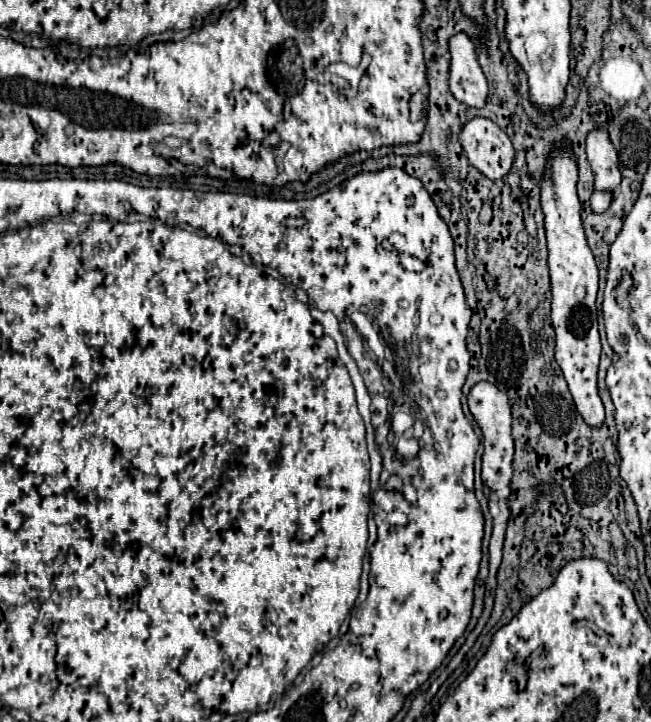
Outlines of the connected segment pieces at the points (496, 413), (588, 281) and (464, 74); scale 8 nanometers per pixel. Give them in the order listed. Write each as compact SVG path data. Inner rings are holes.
M480 381L472 387L470 395L468 395L468 407L470 407L470 413L474 415L476 423L480 425L482 431L482 445L484 445L484 455L482 455L482 471L481 477L486 487L490 487L490 515L494 517L494 531L492 531L492 539L490 539L490 571L488 571L488 579L486 579L486 599L484 599L484 613L478 621L478 625L467 636L465 643L459 649L458 652L468 652L478 636L481 634L490 613L492 613L492 607L494 607L494 591L496 591L496 573L498 573L498 567L500 567L500 561L502 561L502 545L504 545L504 533L506 533L506 527L508 527L508 519L510 519L510 481L512 481L512 462L514 458L514 440L510 435L510 423L512 423L512 417L510 417L510 405L508 405L508 397L504 393L500 393L492 383L486 383L486 381Z
M560 139L548 153L546 171L542 179L542 211L546 217L546 239L548 239L548 265L552 279L552 325L556 331L556 361L566 377L574 405L592 427L604 423L604 405L596 389L596 373L600 359L600 337L598 337L598 267L594 255L586 243L584 227L580 221L578 201L578 161L570 139Z
M460 33L450 39L450 91L452 95L474 109L482 109L488 97L486 77L476 61L474 41Z

